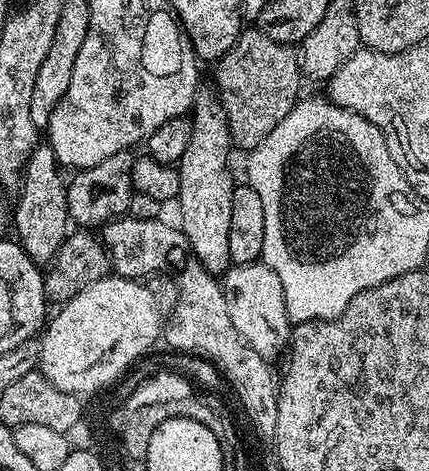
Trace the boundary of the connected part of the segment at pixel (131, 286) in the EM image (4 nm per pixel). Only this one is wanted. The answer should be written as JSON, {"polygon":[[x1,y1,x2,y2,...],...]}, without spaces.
{"polygon":[[112,274,101,278,101,282,93,282,93,286,85,286,85,290,81,290,58,309,56,316,54,313,48,319,38,341,38,371,49,378,57,390,76,394,95,392,98,388,113,383,119,375,122,377,140,357,156,347,155,339,159,340,164,335,165,310,163,314,163,304,159,301,158,294,147,284,149,283,142,279,127,280,123,276]]}

